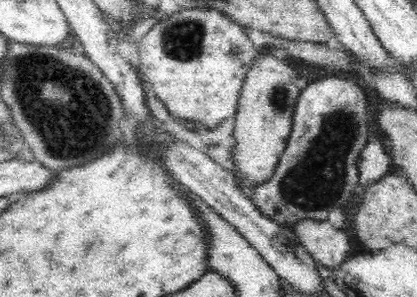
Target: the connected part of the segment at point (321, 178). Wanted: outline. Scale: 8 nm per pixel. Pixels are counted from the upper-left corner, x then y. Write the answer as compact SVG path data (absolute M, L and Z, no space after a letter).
M340 72L311 82L300 92L295 104L292 131L285 150L280 156L273 176L254 188L251 202L265 215L281 226L294 227L304 219L323 221L329 211L341 208L357 186L357 172L360 154L367 144L368 134L372 129L367 110L369 88L357 77Z

